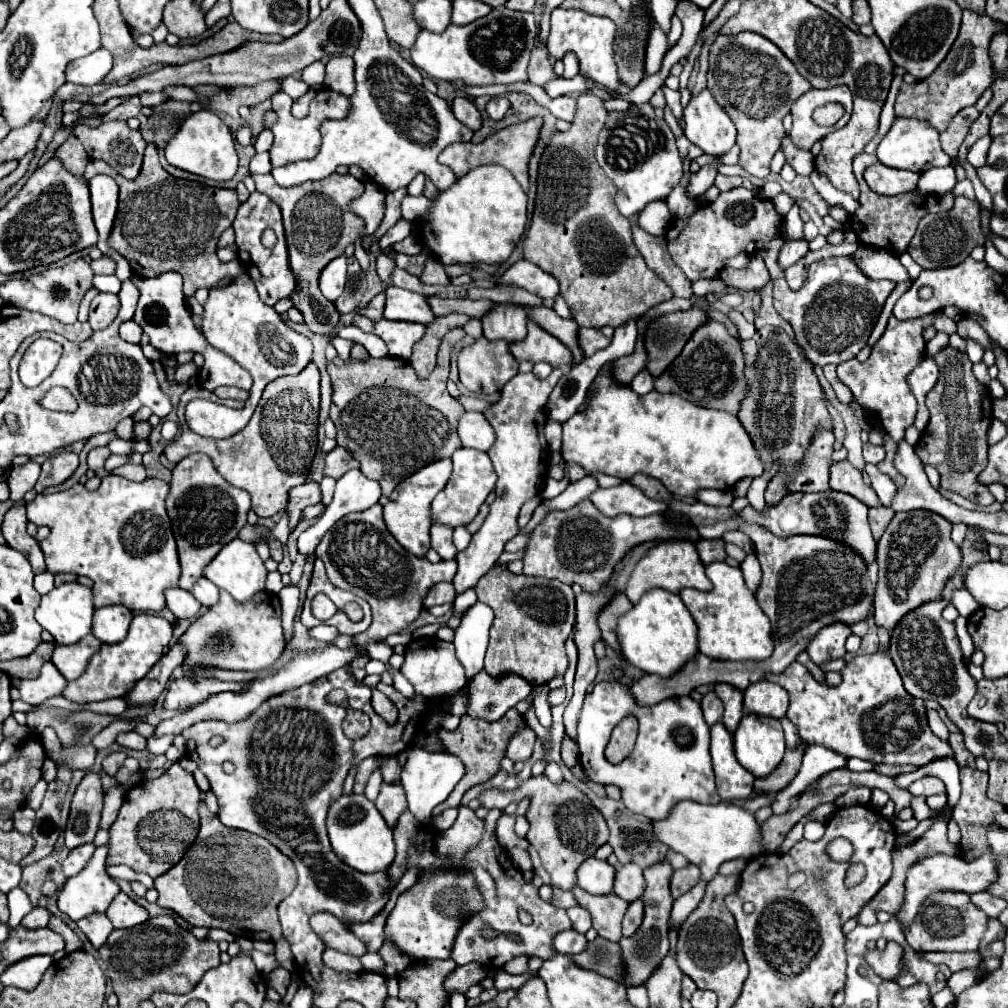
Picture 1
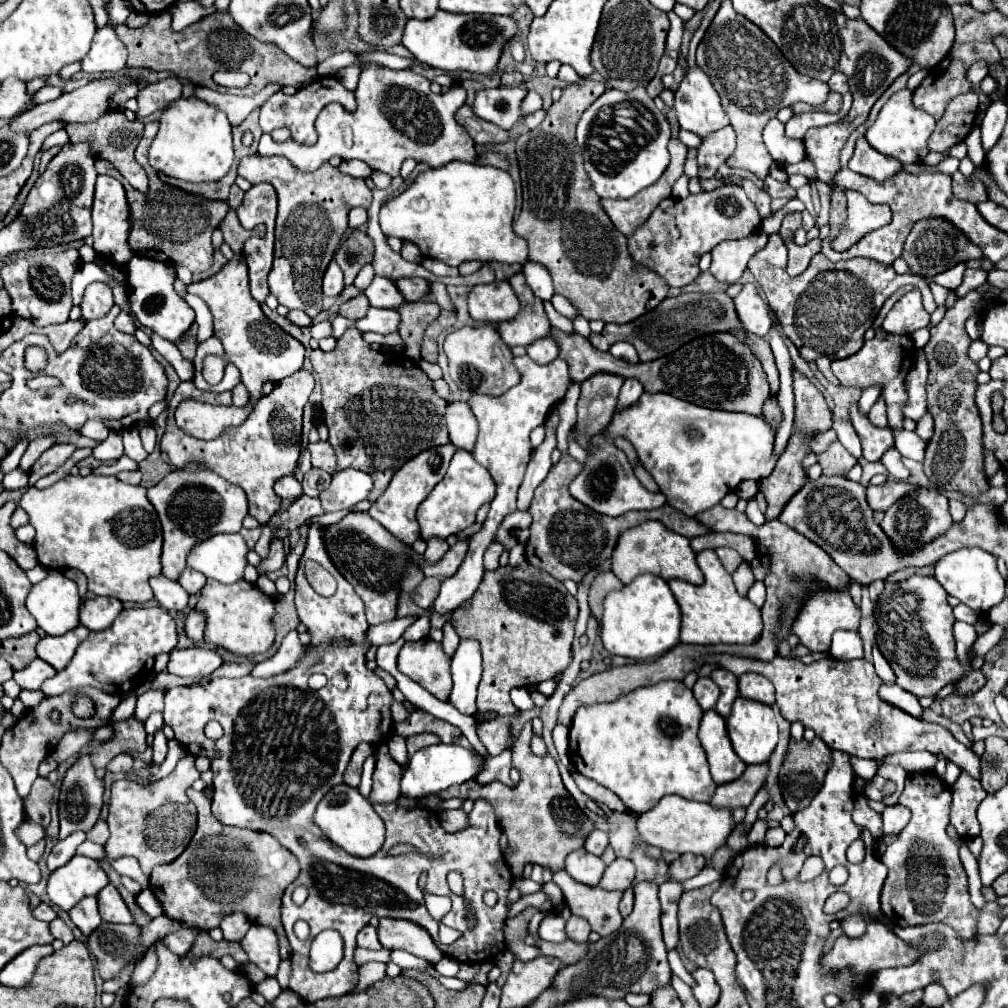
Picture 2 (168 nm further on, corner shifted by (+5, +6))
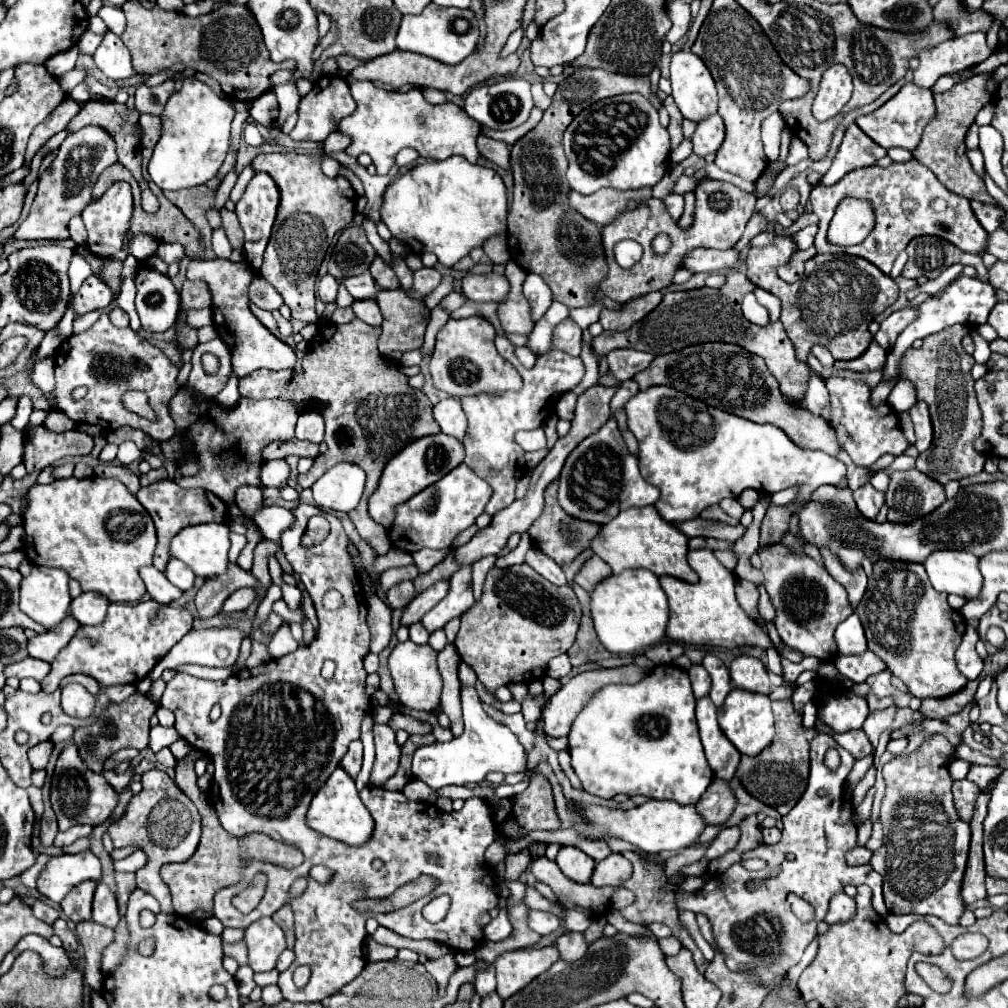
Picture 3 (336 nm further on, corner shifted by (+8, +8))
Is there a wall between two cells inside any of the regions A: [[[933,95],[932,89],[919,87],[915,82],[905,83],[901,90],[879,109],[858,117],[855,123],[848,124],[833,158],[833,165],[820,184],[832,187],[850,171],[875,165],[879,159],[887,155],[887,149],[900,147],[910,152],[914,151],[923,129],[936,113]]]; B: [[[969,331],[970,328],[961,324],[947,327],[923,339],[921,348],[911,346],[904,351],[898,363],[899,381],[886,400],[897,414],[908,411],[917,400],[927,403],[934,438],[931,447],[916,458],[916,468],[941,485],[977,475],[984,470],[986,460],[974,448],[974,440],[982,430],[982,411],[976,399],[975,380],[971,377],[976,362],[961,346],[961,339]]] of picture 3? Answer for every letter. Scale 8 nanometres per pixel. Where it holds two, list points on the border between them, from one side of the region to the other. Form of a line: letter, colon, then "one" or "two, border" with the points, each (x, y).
A: two, border (855, 122), (872, 140), (886, 150)
B: two, border (899, 381), (909, 381), (913, 385), (915, 396), (918, 399)

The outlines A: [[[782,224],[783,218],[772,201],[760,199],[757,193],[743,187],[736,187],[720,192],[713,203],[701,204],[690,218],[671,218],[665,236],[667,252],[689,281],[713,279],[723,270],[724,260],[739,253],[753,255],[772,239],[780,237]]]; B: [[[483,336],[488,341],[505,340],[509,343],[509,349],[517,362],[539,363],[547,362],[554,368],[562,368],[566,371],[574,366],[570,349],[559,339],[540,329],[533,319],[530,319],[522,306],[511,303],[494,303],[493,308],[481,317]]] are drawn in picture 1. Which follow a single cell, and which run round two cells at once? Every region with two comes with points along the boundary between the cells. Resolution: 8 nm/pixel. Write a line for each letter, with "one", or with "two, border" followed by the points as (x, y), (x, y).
A: one
B: two, border (529, 317), (526, 320), (526, 335), (521, 340), (509, 344)

